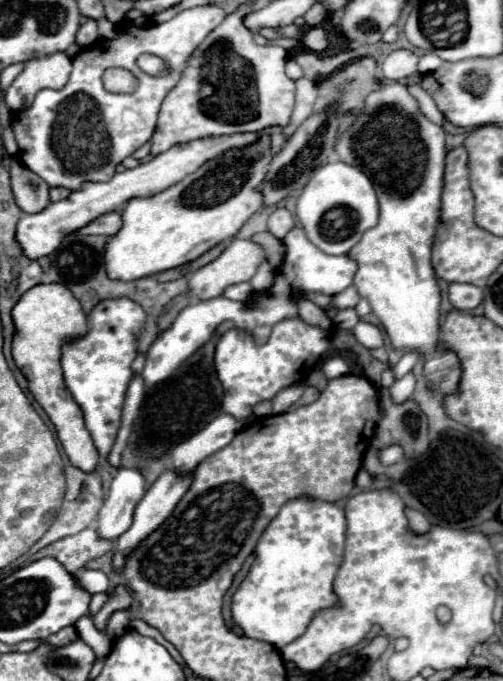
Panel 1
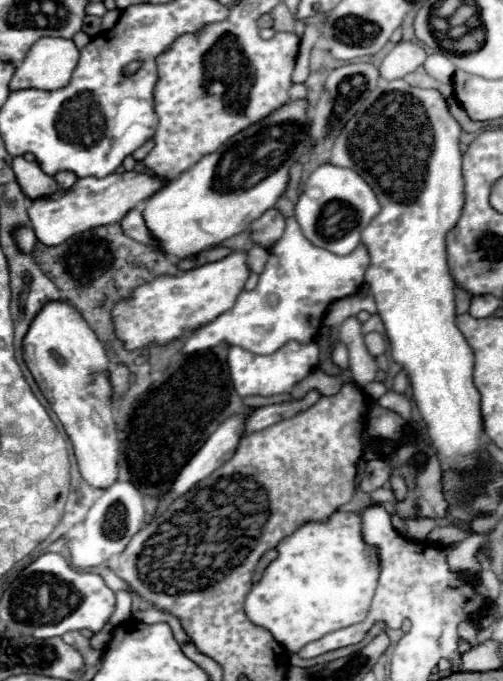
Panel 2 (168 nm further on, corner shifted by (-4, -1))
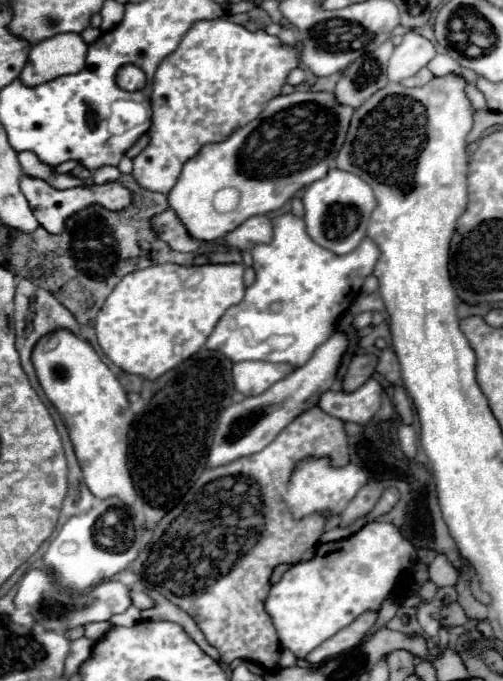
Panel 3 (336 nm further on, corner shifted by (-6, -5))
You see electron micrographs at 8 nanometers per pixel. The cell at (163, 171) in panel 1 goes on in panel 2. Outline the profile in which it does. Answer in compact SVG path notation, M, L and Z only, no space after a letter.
M115 172L105 178L79 178L71 186L71 190L55 192L53 196L45 196L31 202L29 206L31 228L41 244L57 246L75 236L77 232L119 222L131 208L153 196L163 186L165 186L163 178L139 172L123 172L123 174Z

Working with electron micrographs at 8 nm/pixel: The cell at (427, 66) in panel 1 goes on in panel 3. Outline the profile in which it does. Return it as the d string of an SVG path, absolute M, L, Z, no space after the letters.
M437 54L437 56L427 64L427 68L429 68L435 76L447 76L447 74L453 72L453 74L463 74L463 76L467 76L471 82L477 80L477 76L475 76L473 72L461 70L459 64L457 64L451 56L447 56L447 54Z

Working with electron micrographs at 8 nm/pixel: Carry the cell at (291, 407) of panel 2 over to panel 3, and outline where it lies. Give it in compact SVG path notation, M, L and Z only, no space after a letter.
M371 378L355 392L325 392L319 406L339 420L369 426L381 406L381 384Z

